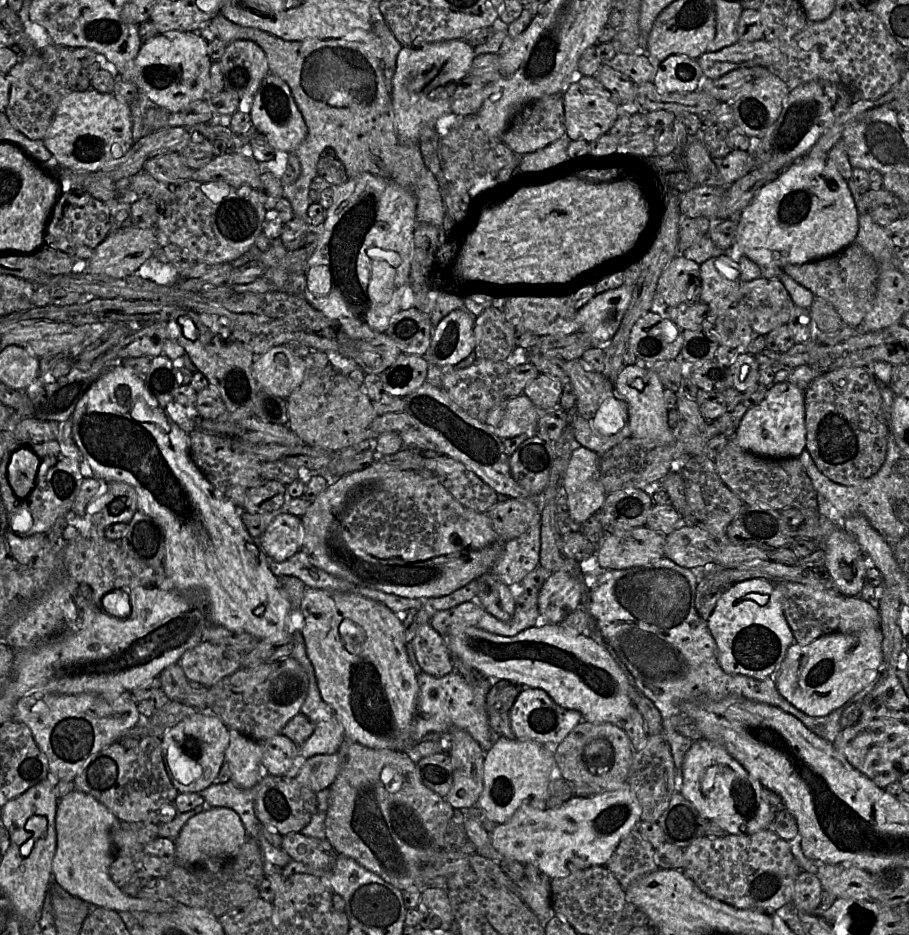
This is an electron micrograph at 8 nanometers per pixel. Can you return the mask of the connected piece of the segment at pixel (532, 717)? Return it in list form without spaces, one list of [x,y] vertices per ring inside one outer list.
[[[536,688],[522,691],[515,700],[509,715],[516,739],[533,741],[548,748],[556,747],[575,726],[583,721],[578,711],[562,708],[546,692]]]

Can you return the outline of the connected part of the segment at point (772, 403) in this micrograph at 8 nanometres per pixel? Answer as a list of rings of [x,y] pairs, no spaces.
[[[787,380],[772,385],[763,401],[748,409],[731,439],[744,451],[757,456],[798,458],[806,449],[804,390]]]

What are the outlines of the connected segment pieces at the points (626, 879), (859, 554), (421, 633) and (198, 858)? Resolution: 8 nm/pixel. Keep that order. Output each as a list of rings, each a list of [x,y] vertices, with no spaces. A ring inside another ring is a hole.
[[[634,829],[619,842],[605,866],[626,889],[658,868],[654,855],[655,848],[652,844]]]
[[[842,527],[826,539],[826,562],[837,590],[847,597],[858,597],[865,585],[869,560],[858,543]]]
[[[430,623],[421,625],[412,640],[421,671],[434,677],[442,677],[454,670],[446,640]]]
[[[212,807],[190,818],[179,832],[175,840],[176,864],[216,871],[226,860],[239,852],[247,838],[245,827],[234,810],[227,807]]]

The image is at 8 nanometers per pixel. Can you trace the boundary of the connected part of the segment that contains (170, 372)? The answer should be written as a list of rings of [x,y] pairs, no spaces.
[[[164,354],[151,358],[143,381],[149,392],[163,407],[172,401],[173,393],[179,386],[172,361]]]

